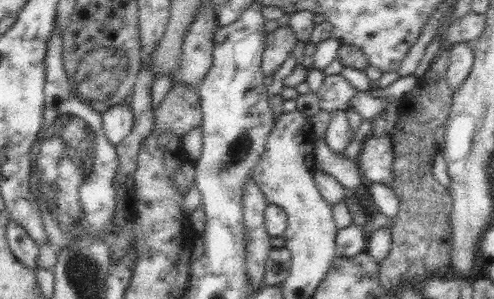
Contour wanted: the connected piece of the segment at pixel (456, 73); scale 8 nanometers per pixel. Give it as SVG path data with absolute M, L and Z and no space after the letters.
M471 42L453 44L449 49L449 62L447 67L447 81L449 87L456 92L468 78L473 67L474 47Z

